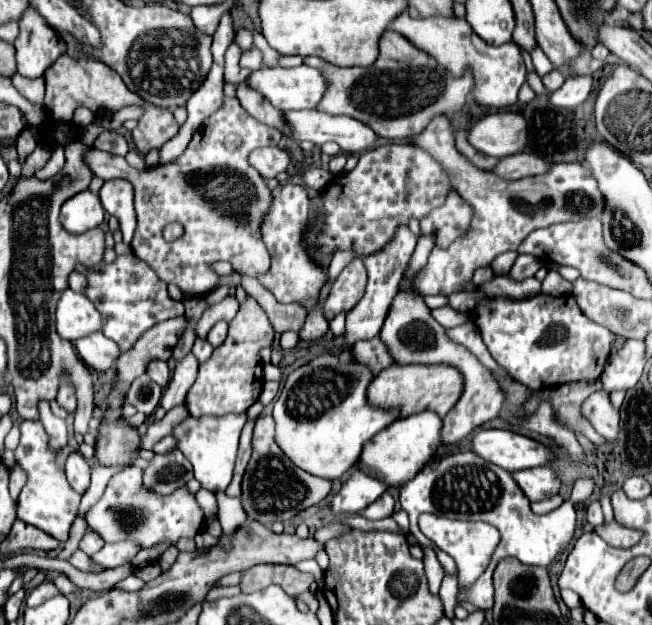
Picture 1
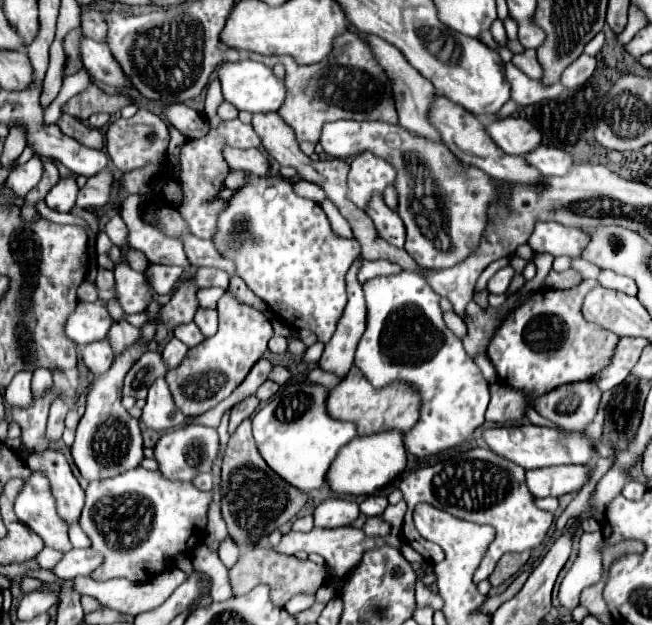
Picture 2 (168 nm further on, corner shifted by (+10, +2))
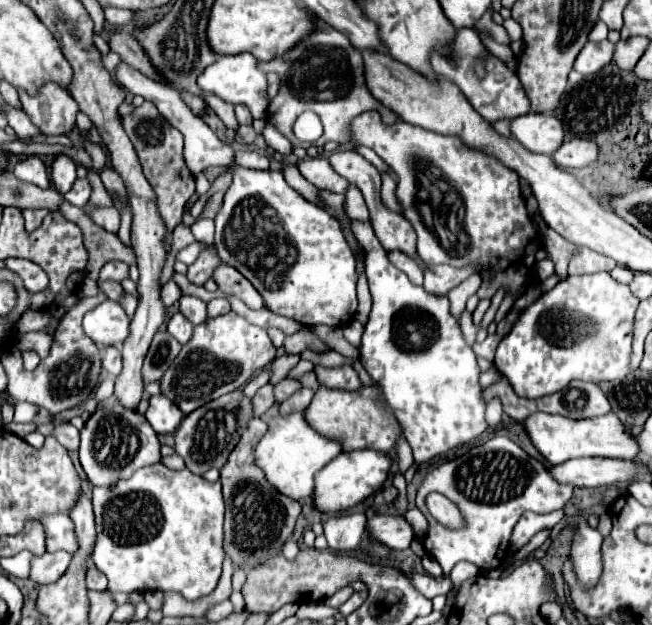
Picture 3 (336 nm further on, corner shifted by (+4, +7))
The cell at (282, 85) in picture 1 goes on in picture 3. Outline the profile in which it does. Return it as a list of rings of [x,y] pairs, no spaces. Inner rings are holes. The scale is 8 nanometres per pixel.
[[[249,53],[241,55],[231,55],[231,57],[219,57],[203,75],[199,75],[199,89],[213,93],[221,97],[227,103],[245,103],[251,109],[253,119],[265,119],[265,109],[269,105],[265,91],[267,91],[267,75],[257,69],[257,59]]]

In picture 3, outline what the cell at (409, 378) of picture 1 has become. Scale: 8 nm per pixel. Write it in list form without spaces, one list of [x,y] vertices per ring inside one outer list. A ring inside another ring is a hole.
[[[363,385],[363,391],[349,393],[349,391],[331,391],[327,387],[319,387],[313,395],[311,405],[305,411],[307,423],[319,431],[319,435],[327,439],[335,439],[341,443],[343,451],[357,451],[357,449],[377,449],[377,451],[391,451],[401,435],[401,427],[391,413],[391,407],[385,403],[385,409],[377,407],[377,399],[383,393],[377,385]]]

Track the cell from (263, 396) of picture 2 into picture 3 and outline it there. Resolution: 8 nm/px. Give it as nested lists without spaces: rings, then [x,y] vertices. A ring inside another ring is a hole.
[[[283,379],[281,383],[275,385],[275,399],[281,403],[285,399],[289,399],[293,393],[297,393],[301,389],[301,383],[299,381],[293,381],[293,379]]]

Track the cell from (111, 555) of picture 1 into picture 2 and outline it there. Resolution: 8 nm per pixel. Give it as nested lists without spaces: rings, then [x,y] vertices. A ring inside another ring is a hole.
[[[91,546],[85,550],[73,548],[63,556],[63,560],[53,568],[53,572],[63,580],[71,580],[75,576],[89,576],[99,564],[101,564],[101,554],[93,552]]]

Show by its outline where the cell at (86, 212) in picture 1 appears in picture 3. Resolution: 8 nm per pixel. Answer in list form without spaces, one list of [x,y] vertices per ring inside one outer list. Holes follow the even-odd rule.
[[[57,153],[49,167],[51,167],[51,181],[53,181],[55,189],[59,193],[67,193],[71,189],[73,181],[77,179],[75,161],[69,155],[65,155],[65,153]]]

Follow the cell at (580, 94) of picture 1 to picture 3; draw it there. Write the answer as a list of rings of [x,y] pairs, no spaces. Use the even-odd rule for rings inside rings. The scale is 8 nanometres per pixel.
[[[605,39],[605,41],[599,41],[599,43],[587,41],[587,45],[585,45],[585,47],[581,49],[581,53],[577,55],[575,71],[583,73],[583,75],[591,75],[591,73],[599,71],[599,69],[605,67],[607,63],[611,63],[611,59],[613,59],[613,49],[615,49],[615,45],[609,43],[607,39]]]

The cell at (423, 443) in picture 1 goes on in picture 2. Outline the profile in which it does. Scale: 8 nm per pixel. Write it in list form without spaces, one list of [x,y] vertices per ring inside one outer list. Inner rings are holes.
[[[385,430],[369,436],[355,436],[333,460],[327,484],[335,494],[347,494],[347,496],[369,496],[375,490],[381,490],[389,486],[393,480],[397,480],[407,466],[407,448],[405,448],[405,432],[401,430]]]

